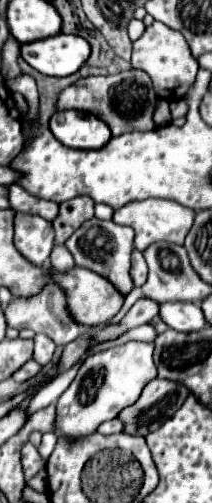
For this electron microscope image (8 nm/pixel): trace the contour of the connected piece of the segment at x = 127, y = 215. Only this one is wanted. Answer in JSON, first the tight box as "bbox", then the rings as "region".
{"bbox":[113,199,193,251],"region":[[[147,199],[147,201],[131,201],[113,213],[113,221],[119,225],[129,225],[135,231],[135,243],[133,247],[137,251],[145,251],[155,241],[173,241],[177,245],[183,245],[185,235],[191,229],[193,211],[175,203],[175,201],[159,201],[159,199]]]}

